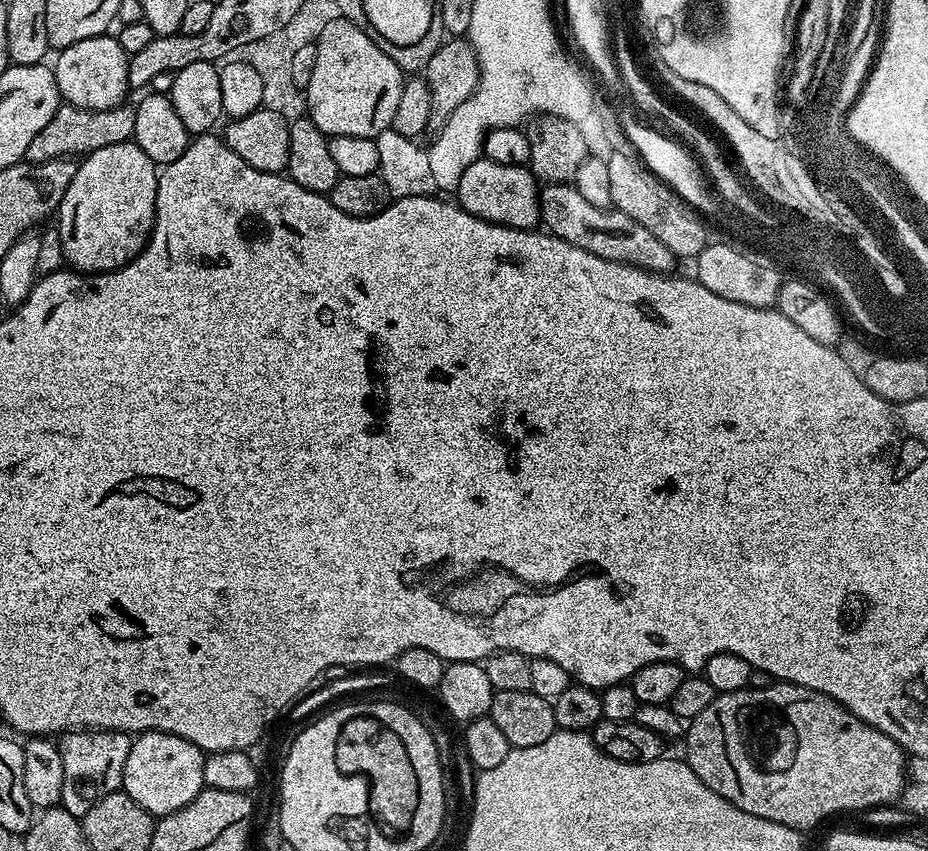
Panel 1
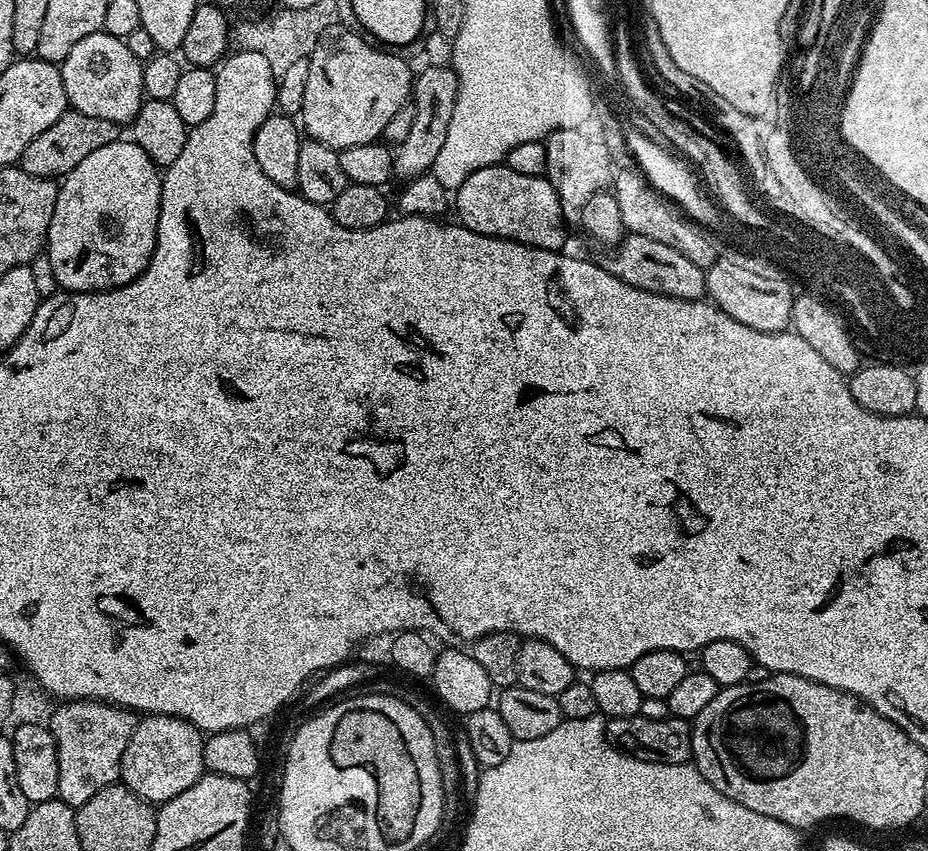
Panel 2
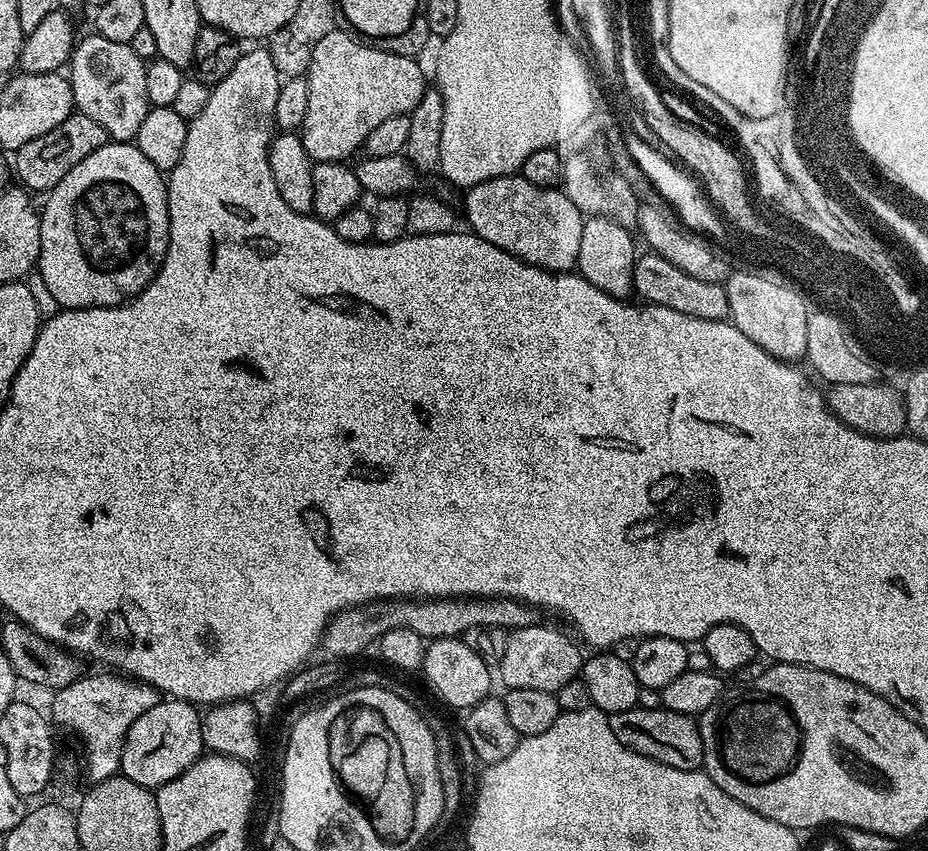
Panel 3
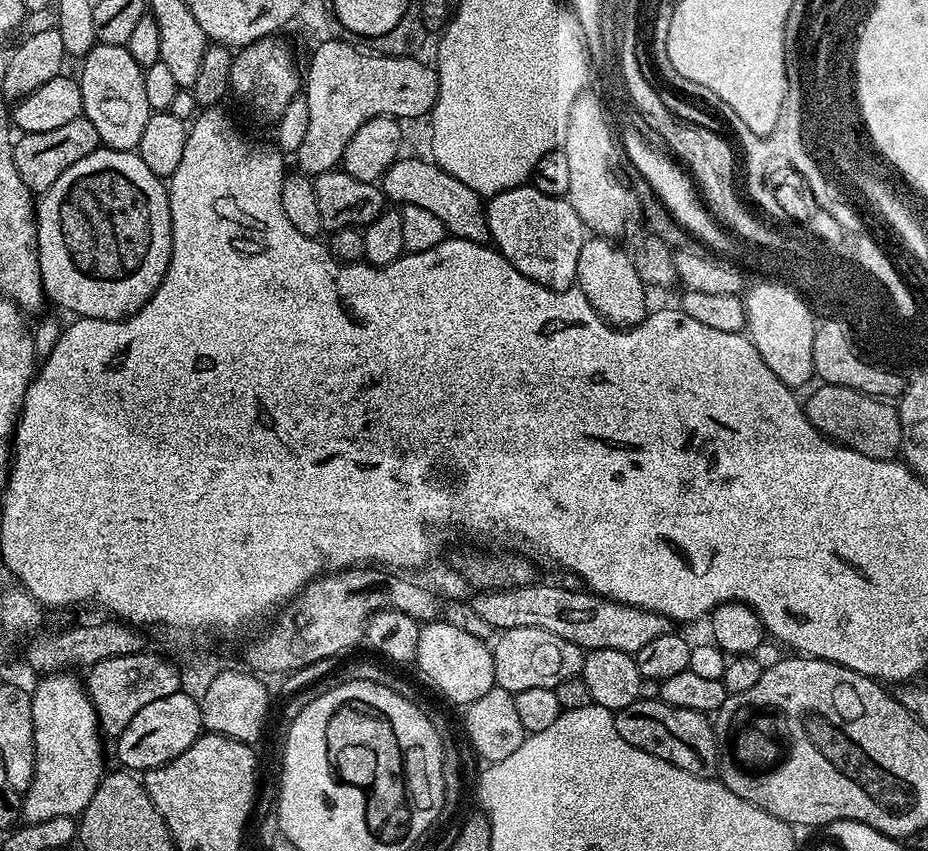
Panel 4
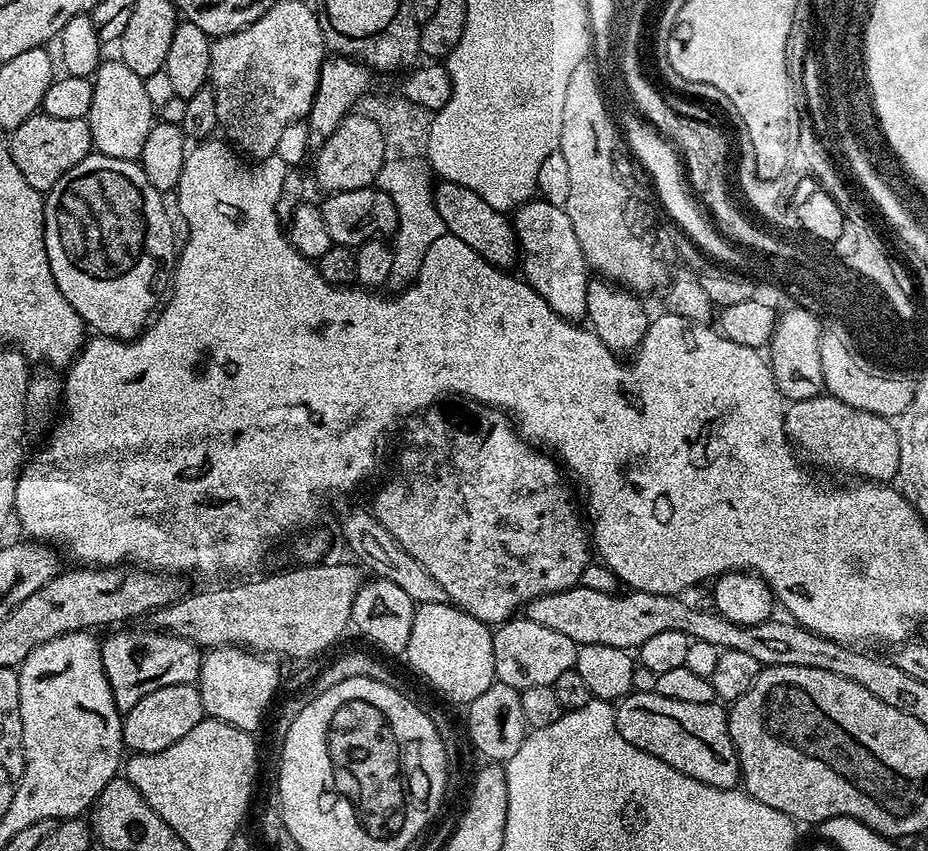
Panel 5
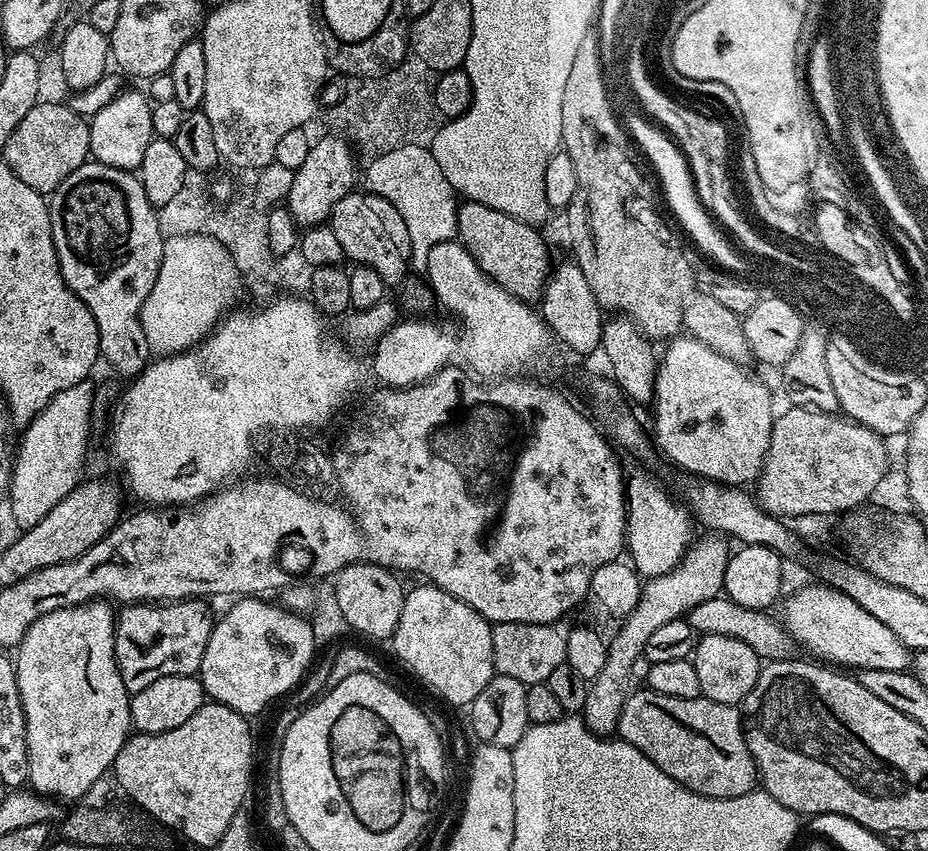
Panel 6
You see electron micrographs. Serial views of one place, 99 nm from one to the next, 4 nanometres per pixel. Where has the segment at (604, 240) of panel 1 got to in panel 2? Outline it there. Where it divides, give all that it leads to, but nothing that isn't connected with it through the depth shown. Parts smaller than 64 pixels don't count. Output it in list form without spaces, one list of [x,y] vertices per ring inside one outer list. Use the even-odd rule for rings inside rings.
[[[629,232],[613,252],[616,253],[606,260],[606,267],[610,274],[622,278],[622,282],[670,298],[705,299],[705,269],[694,266],[690,258],[678,254],[678,250],[672,249],[671,246],[666,246],[663,242],[656,241],[655,238],[646,238],[642,234]]]

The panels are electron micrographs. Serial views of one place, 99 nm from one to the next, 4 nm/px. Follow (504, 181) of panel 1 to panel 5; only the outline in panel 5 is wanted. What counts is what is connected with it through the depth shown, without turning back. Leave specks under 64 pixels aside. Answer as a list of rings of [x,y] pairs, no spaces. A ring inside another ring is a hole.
[[[533,198],[521,204],[514,212],[514,227],[519,255],[524,260],[523,279],[538,295],[546,298],[550,310],[554,310],[564,320],[580,322],[588,315],[586,290],[590,279],[590,269],[578,246],[574,226],[563,208],[550,202]]]

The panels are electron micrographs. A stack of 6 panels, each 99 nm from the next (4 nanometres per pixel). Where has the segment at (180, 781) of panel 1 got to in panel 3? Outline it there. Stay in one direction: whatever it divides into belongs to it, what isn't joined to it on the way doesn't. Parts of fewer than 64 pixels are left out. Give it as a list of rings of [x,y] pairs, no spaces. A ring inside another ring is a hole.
[[[161,698],[154,706],[150,706],[150,710],[146,710],[146,714],[142,714],[142,718],[138,718],[138,722],[134,722],[134,726],[130,726],[122,746],[122,775],[151,790],[178,778],[205,751],[201,719],[197,705],[189,704],[186,700]]]

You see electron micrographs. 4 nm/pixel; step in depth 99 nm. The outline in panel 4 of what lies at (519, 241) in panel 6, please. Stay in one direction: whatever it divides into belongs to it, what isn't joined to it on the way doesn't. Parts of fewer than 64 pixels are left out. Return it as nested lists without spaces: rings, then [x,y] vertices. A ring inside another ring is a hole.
[[[404,157],[384,171],[382,177],[382,191],[393,205],[422,206],[422,210],[430,210],[446,226],[448,236],[457,240],[485,243],[489,239],[488,223],[486,222],[485,201],[466,182],[458,182],[454,174],[446,174],[432,160],[419,161],[418,158]]]

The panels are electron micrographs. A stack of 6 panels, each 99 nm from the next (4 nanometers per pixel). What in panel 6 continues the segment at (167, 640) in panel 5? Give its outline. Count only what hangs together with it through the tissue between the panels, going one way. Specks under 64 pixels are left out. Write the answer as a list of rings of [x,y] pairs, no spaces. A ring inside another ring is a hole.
[[[203,599],[177,600],[175,602],[152,602],[129,604],[119,609],[116,618],[116,665],[122,674],[122,682],[129,694],[146,690],[150,682],[167,676],[196,676],[200,670],[202,654],[206,654],[206,642],[212,633],[213,617],[208,617],[208,608]]]

